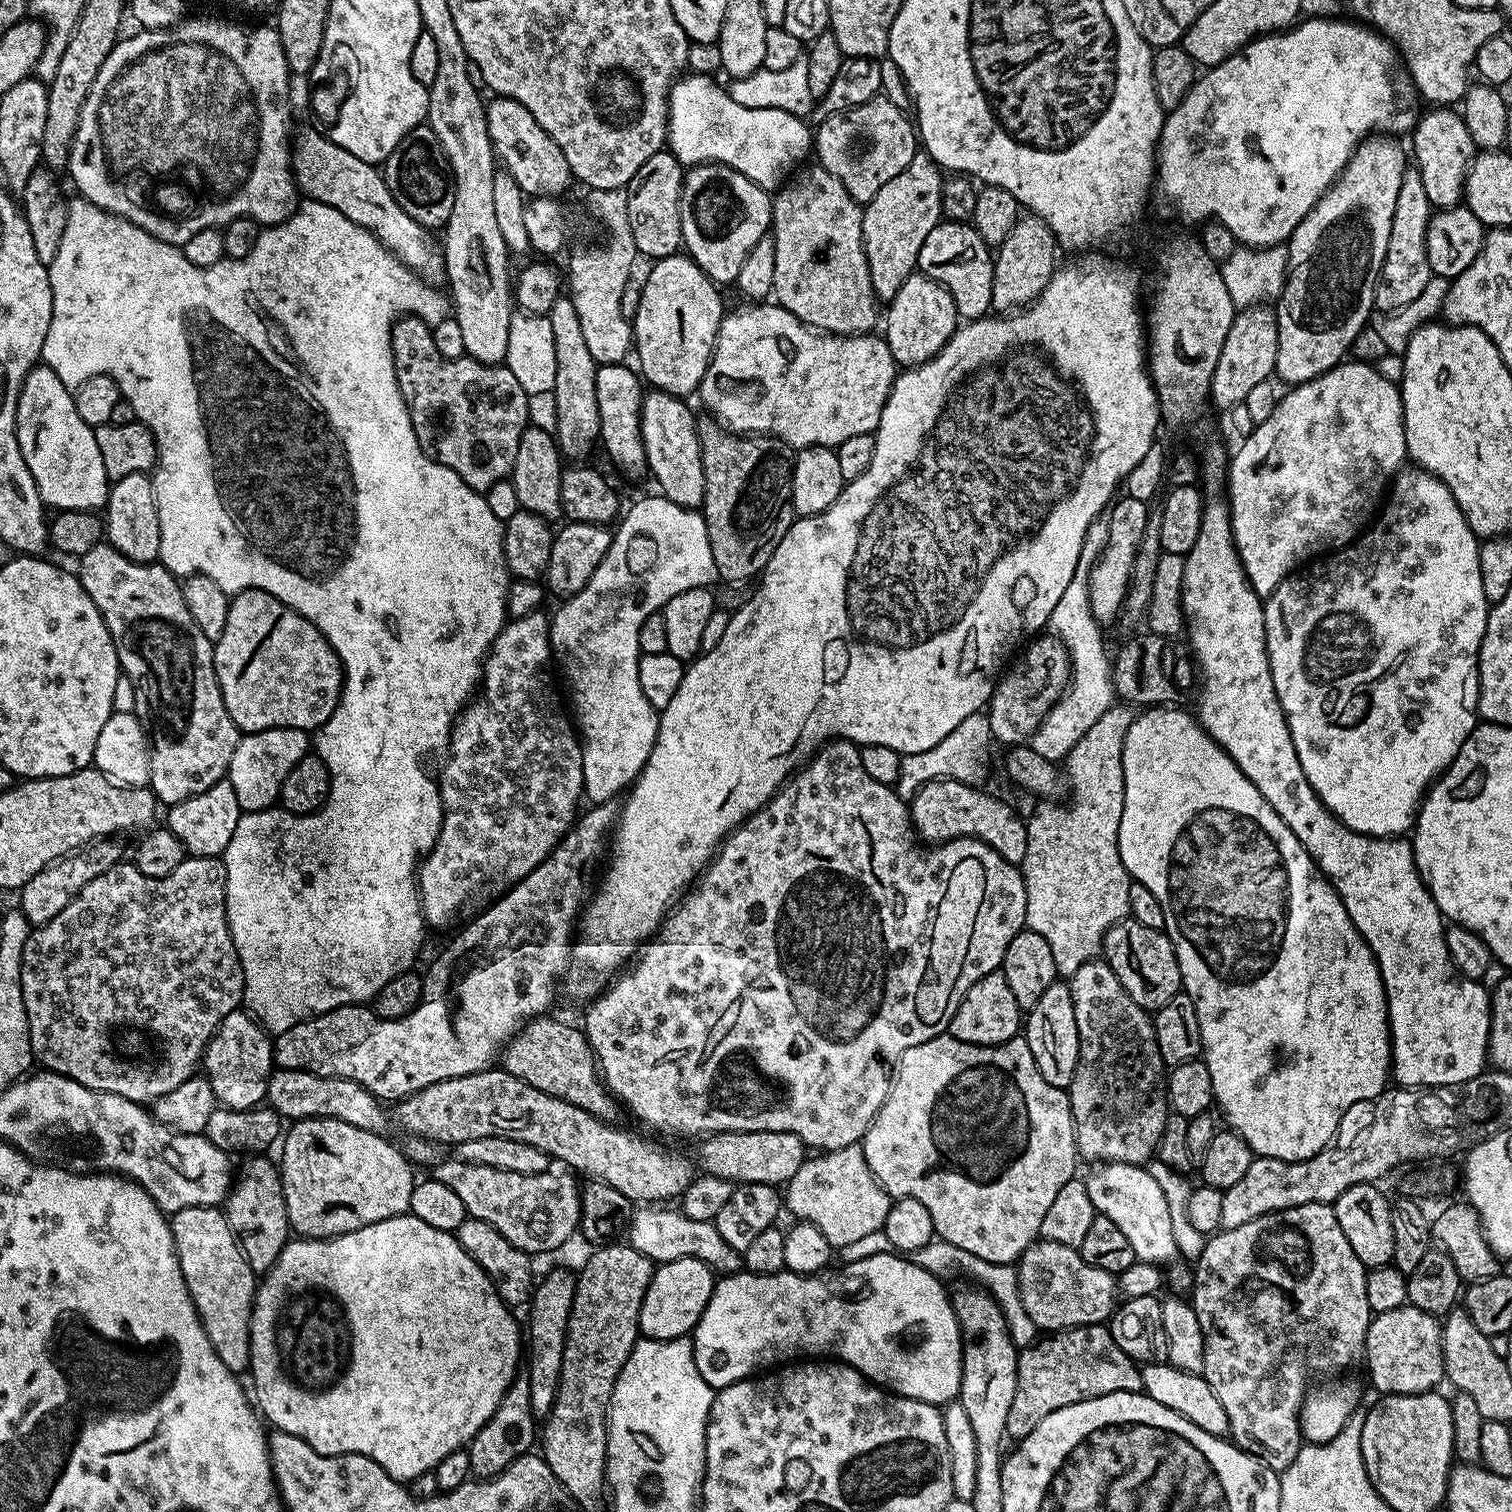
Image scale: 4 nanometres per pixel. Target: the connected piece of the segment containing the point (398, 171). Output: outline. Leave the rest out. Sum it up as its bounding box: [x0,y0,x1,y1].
[382,126,455,230]

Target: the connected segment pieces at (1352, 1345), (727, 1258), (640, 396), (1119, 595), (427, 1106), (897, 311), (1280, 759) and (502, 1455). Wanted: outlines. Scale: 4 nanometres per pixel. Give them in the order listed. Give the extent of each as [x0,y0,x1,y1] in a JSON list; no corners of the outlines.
[[1190,1204,1373,1473],[626,1206,742,1274],[596,363,648,475],[1088,495,1150,626],[394,1066,694,1202],[882,274,958,366],[1182,499,1492,1088],[467,1375,538,1478]]

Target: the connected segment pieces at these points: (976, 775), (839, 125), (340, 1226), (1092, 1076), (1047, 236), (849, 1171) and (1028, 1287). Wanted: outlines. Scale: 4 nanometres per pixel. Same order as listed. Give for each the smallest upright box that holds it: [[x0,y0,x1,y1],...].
[[894,711,993,802],[814,98,918,206],[278,1118,418,1240],[1066,959,1170,1165],[992,214,1058,310],[782,1144,893,1264],[1015,1238,1118,1334]]

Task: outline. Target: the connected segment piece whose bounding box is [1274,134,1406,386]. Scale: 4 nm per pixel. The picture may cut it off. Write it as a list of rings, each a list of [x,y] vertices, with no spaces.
[[[1372,134],[1369,135],[1367,138],[1360,141],[1359,144],[1356,146],[1356,151],[1353,152],[1352,157],[1349,158],[1348,164],[1344,167],[1343,172],[1337,176],[1336,180],[1323,194],[1318,198],[1318,202],[1314,207],[1310,210],[1310,214],[1306,214],[1306,218],[1302,222],[1298,222],[1298,226],[1292,231],[1292,237],[1286,241],[1286,247],[1288,250],[1288,276],[1284,279],[1284,290],[1280,293],[1278,299],[1275,301],[1274,304],[1274,311],[1276,313],[1276,325],[1280,327],[1278,330],[1278,354],[1276,355],[1276,370],[1275,375],[1279,376],[1281,380],[1284,381],[1285,385],[1288,386],[1295,386],[1297,384],[1305,384],[1306,382],[1310,382],[1314,378],[1318,378],[1322,374],[1326,374],[1330,369],[1335,368],[1337,364],[1341,363],[1345,359],[1344,355],[1349,355],[1350,349],[1352,344],[1358,338],[1358,334],[1361,330],[1366,327],[1369,323],[1368,315],[1373,315],[1374,312],[1374,305],[1376,302],[1376,279],[1380,276],[1380,267],[1382,266],[1382,262],[1386,258],[1386,246],[1390,246],[1390,226],[1392,225],[1392,219],[1394,218],[1394,206],[1398,203],[1398,190],[1402,187],[1402,178],[1404,177],[1406,171],[1406,163],[1404,164],[1404,152],[1402,149],[1399,148],[1398,145],[1395,144],[1395,139],[1389,138],[1387,135],[1384,134]]]

